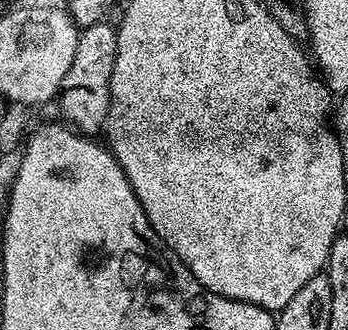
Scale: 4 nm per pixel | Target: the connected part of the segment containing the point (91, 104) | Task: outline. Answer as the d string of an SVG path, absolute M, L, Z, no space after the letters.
M98 21L81 30L73 64L69 66L63 86L59 88L57 106L63 112L62 120L84 135L95 135L98 129L100 132L107 124L116 51L117 29L107 21Z

